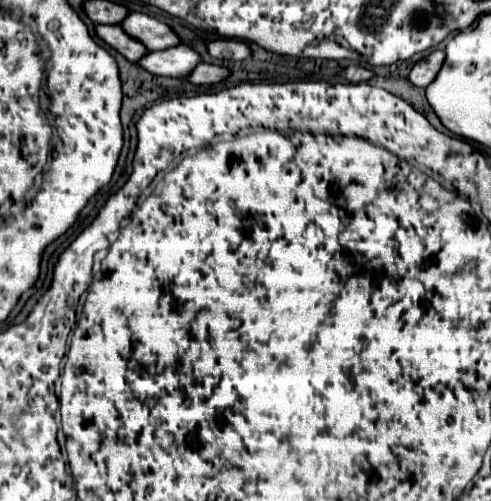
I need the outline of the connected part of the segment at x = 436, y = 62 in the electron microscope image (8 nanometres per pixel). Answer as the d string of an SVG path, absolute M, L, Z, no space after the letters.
M443 50L431 52L427 58L419 60L419 62L411 68L409 80L411 80L415 86L421 86L421 88L429 86L429 84L435 80L437 72L441 70L443 62L445 62L445 52L443 52Z

